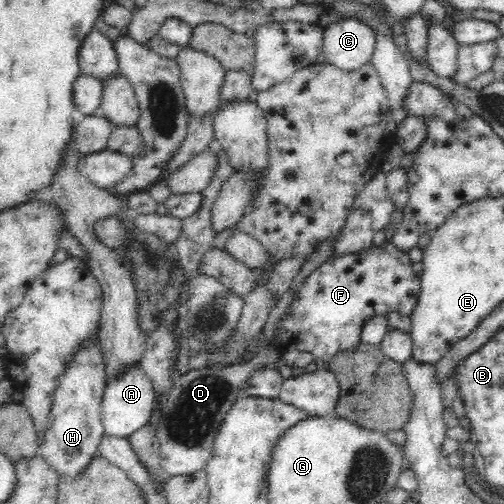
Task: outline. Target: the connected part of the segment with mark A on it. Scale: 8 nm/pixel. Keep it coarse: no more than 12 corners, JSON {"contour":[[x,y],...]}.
{"contour":[[138,361],[106,381],[103,431],[127,437],[148,424],[155,394]]}

